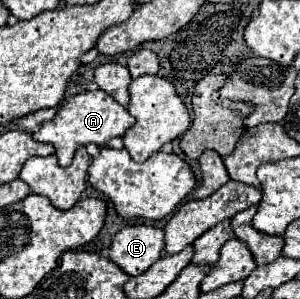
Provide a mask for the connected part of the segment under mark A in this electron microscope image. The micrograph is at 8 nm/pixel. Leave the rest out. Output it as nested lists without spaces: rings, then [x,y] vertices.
[[[98,89],[98,91],[86,91],[86,93],[78,93],[74,97],[66,97],[58,107],[56,117],[48,123],[42,123],[40,129],[36,133],[32,133],[32,139],[54,145],[54,149],[56,149],[54,155],[58,157],[58,165],[68,167],[72,163],[74,151],[78,147],[88,145],[88,143],[104,145],[112,137],[122,137],[126,133],[126,129],[132,125],[134,125],[134,117],[122,105],[118,105],[108,93]]]

